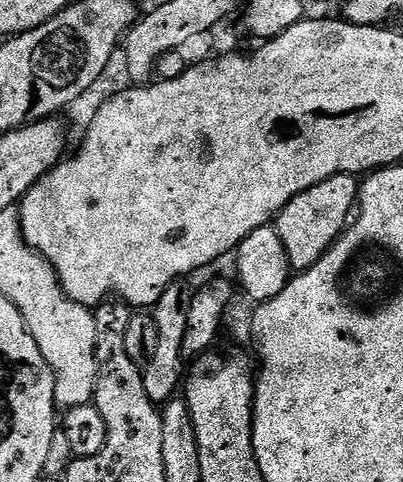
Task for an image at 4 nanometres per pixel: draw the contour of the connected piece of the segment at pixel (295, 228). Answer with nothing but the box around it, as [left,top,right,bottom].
[276,174,360,272]

